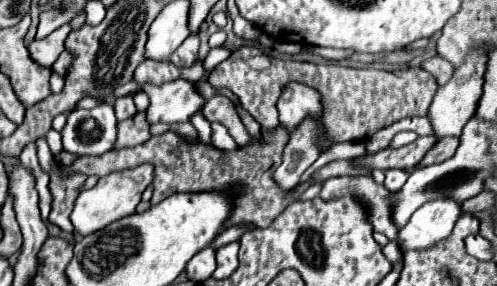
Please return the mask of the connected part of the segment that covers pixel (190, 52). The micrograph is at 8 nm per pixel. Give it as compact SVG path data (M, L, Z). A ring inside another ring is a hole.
M195 34L187 36L185 42L177 48L175 54L169 56L169 62L178 67L193 66L197 62L197 50L199 50L199 38Z

